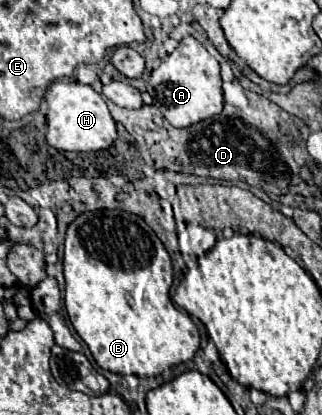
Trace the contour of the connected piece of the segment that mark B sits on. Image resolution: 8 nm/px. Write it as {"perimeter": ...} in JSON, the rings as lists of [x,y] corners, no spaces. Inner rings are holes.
{"perimeter":[[[97,210],[97,212],[83,212],[79,214],[67,228],[65,234],[65,256],[63,256],[63,268],[65,268],[65,310],[69,314],[69,320],[75,328],[75,332],[81,336],[81,340],[89,346],[91,356],[95,358],[95,362],[109,372],[127,376],[127,374],[137,374],[137,376],[159,376],[161,372],[169,370],[171,366],[177,366],[181,362],[187,362],[195,356],[195,352],[199,350],[199,330],[193,324],[193,320],[189,318],[187,312],[179,310],[173,306],[171,298],[169,298],[169,288],[171,288],[171,280],[173,280],[173,268],[171,268],[171,258],[165,250],[165,246],[161,244],[161,240],[157,238],[157,234],[145,224],[143,218],[123,212],[123,210]]]}

